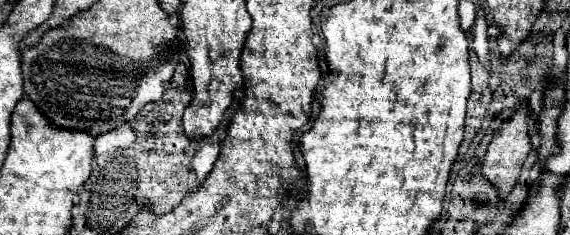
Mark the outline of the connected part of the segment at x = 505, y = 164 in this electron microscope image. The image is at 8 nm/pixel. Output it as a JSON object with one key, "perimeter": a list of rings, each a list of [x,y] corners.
{"perimeter":[[[518,106],[514,110],[514,116],[508,120],[508,122],[502,122],[500,128],[494,132],[494,138],[488,146],[488,152],[484,156],[484,162],[482,162],[482,176],[496,186],[498,190],[498,198],[500,200],[506,200],[506,196],[512,192],[514,184],[518,182],[520,178],[520,170],[522,170],[522,164],[528,156],[528,152],[532,150],[532,144],[530,144],[530,136],[528,136],[528,128],[534,124],[534,118],[530,116],[530,110],[528,106]]]}

